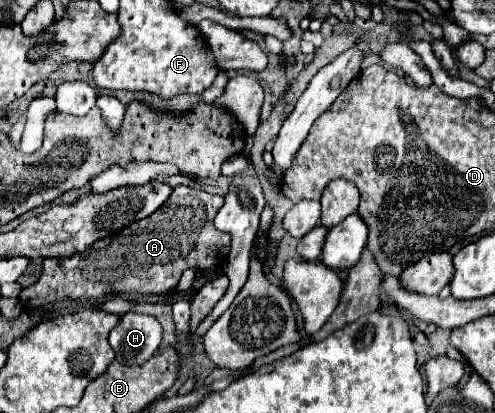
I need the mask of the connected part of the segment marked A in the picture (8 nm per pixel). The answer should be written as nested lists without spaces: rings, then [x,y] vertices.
[[[176,186],[172,190],[172,194],[168,196],[168,200],[148,218],[138,220],[130,226],[126,226],[124,230],[106,236],[98,242],[92,244],[92,248],[86,248],[84,252],[78,252],[74,256],[68,258],[46,258],[42,262],[42,274],[38,278],[38,282],[34,282],[28,288],[22,288],[20,292],[20,302],[28,308],[38,308],[42,304],[54,302],[58,298],[86,298],[86,300],[96,300],[102,298],[110,292],[118,294],[164,294],[176,288],[180,276],[184,270],[194,268],[198,272],[202,270],[210,270],[216,268],[220,264],[226,262],[228,254],[230,254],[230,234],[226,232],[218,232],[214,228],[214,216],[216,212],[222,208],[224,198],[222,196],[214,196],[190,186]]]

